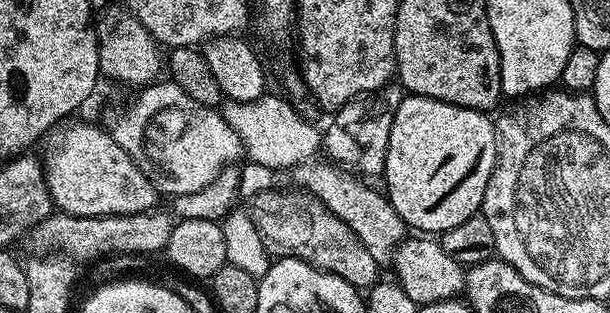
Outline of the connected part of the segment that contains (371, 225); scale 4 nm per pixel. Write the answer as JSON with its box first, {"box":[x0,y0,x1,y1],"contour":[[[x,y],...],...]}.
{"box":[289,160,408,267],"contour":[[[330,160],[317,161],[305,161],[294,167],[289,174],[295,181],[292,183],[298,189],[306,190],[314,198],[321,200],[325,204],[325,208],[329,212],[333,212],[333,216],[345,220],[345,224],[349,224],[349,228],[353,228],[353,232],[359,237],[361,244],[365,244],[365,248],[369,248],[373,260],[377,260],[380,267],[390,267],[395,249],[408,233],[407,223],[401,220],[401,216],[397,216],[393,204],[387,199],[387,195],[382,189],[374,190],[371,187],[374,185],[360,180],[354,173]]]}

